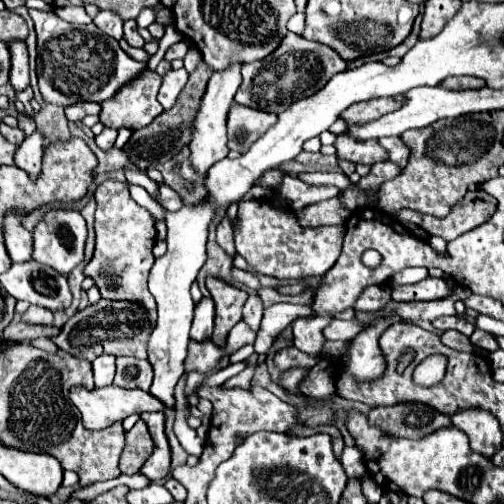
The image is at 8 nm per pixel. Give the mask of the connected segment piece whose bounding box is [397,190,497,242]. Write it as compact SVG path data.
M483 190L467 192L447 216L437 218L413 210L397 212L397 220L401 224L417 224L419 228L427 230L433 236L441 236L447 242L455 240L463 232L469 232L481 224L485 224L497 210L497 200Z

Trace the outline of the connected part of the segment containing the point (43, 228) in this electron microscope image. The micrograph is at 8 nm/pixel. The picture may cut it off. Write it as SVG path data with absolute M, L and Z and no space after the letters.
M49 210L33 228L33 258L41 264L55 268L61 274L69 274L81 260L87 240L85 220L75 210Z

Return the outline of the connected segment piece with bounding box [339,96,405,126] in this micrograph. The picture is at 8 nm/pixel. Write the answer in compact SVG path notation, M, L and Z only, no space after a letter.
M395 96L395 98L377 98L377 100L367 100L367 102L357 102L353 106L349 106L347 110L343 110L343 114L339 116L347 126L351 124L367 124L371 120L377 120L393 110L397 110L401 106L401 100L405 100L403 96Z

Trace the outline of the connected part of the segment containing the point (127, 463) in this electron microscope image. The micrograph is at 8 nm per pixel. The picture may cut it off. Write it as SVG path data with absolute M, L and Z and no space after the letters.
M139 420L127 434L125 434L125 450L121 454L121 462L119 468L123 474L135 474L141 470L141 466L145 464L145 460L151 456L153 452L153 440L149 436L147 424L143 420Z

